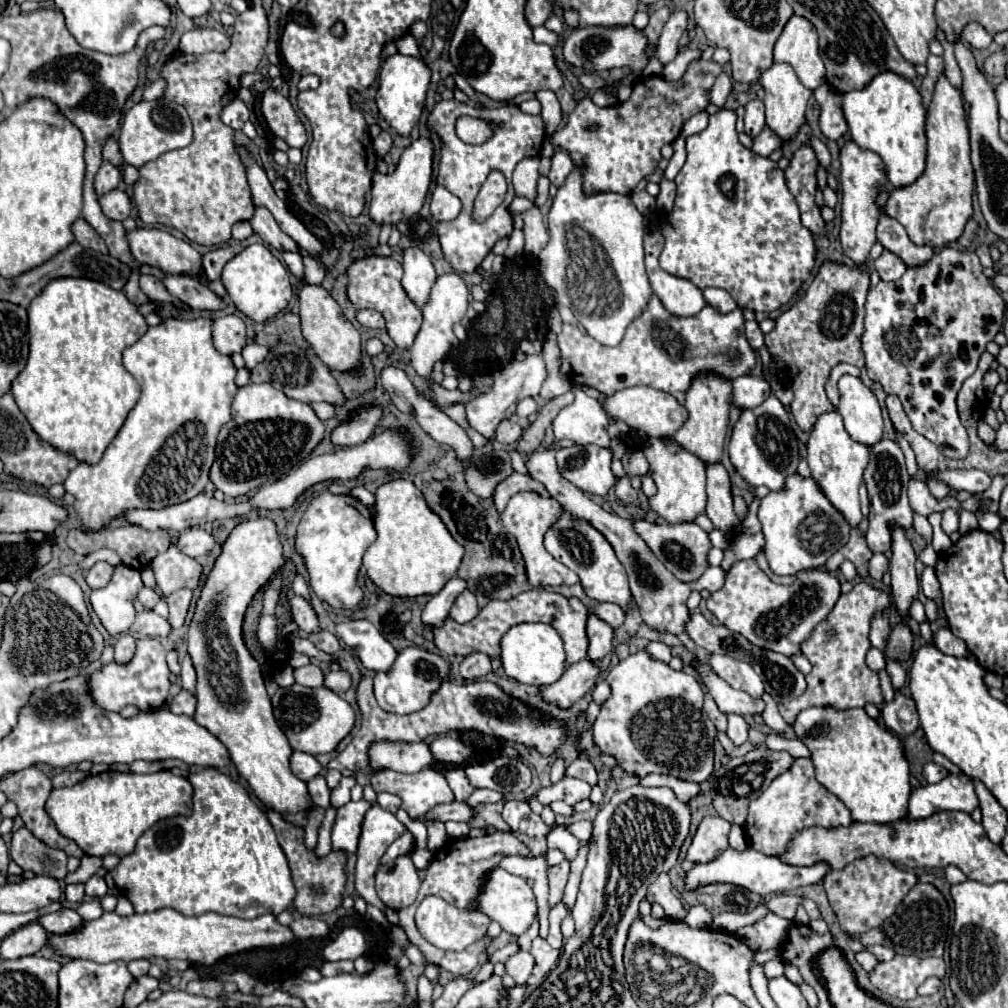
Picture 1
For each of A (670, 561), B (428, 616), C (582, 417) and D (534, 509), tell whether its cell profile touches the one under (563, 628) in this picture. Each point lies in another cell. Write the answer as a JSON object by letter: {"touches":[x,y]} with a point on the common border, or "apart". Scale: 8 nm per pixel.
{"A":"apart","B":{"touches":[442,624]},"C":"apart","D":{"touches":[539,587]}}

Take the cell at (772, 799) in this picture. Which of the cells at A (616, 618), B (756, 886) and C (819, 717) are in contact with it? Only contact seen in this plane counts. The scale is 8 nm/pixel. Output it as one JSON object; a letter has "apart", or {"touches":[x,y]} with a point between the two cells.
{"A":"apart","B":{"touches":[760,851]},"C":{"touches":[830,791]}}

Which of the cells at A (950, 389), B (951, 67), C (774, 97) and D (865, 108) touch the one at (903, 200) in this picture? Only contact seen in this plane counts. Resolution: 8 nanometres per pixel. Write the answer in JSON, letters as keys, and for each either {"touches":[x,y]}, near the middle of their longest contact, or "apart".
{"A":{"touches":[944,246]},"B":{"touches":[951,83]},"C":"apart","D":{"touches":[925,156]}}

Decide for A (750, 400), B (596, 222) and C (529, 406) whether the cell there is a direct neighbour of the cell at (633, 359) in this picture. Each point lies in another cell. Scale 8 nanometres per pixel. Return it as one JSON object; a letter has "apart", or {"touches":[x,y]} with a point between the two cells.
{"A":{"touches":[741,375]},"B":{"touches":[624,332]},"C":"apart"}

